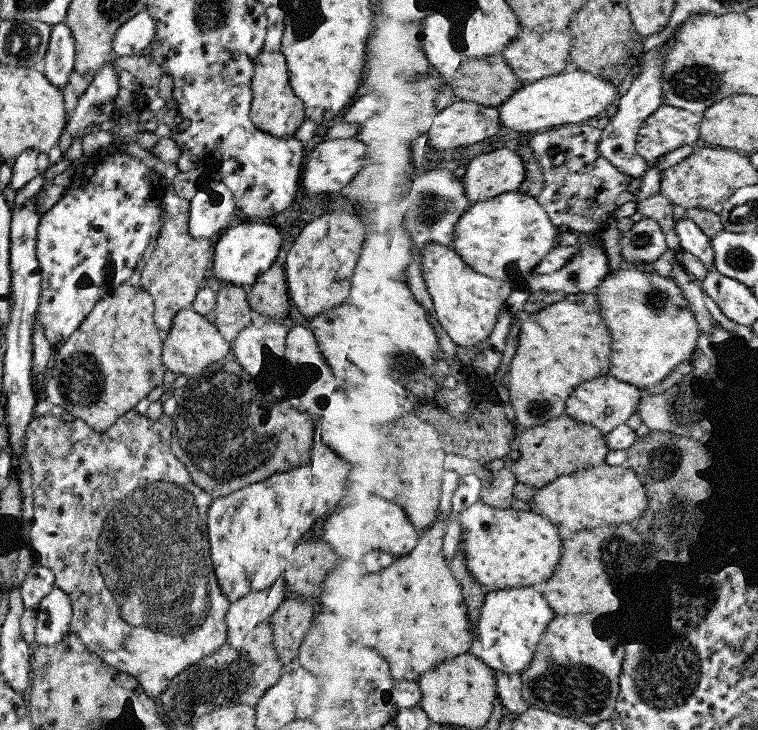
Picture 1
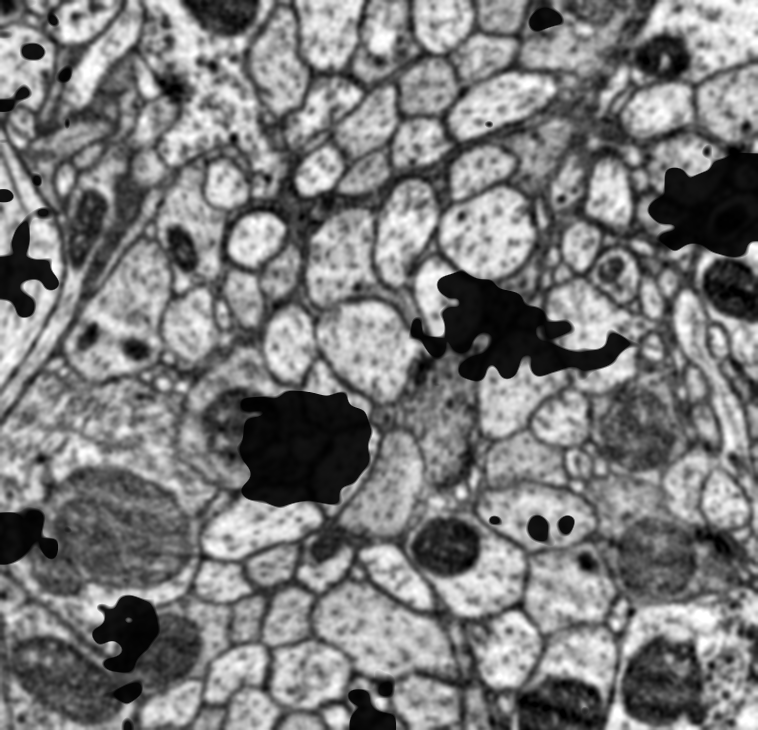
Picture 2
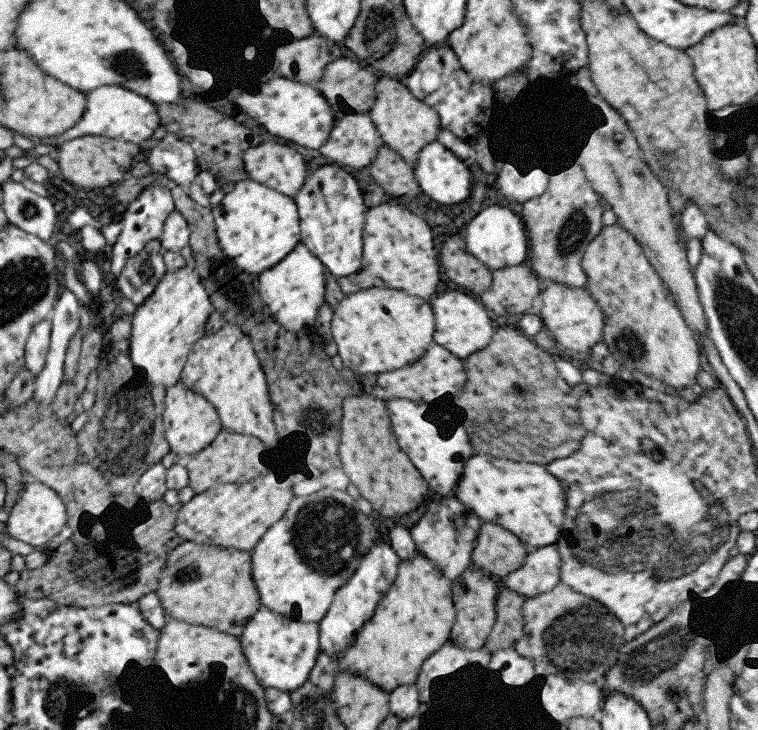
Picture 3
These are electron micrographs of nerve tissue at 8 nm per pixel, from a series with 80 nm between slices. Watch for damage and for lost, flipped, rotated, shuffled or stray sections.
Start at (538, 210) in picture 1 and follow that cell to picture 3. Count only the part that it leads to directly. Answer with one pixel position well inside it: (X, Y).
(256, 227)

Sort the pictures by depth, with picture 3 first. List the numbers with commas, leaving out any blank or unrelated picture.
3, 2, 1

